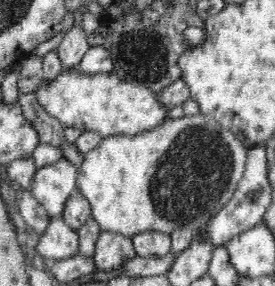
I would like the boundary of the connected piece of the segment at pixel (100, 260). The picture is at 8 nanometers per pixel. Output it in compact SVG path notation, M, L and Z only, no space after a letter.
M100 231L93 256L99 270L117 269L136 255L132 237L125 237L116 231Z

